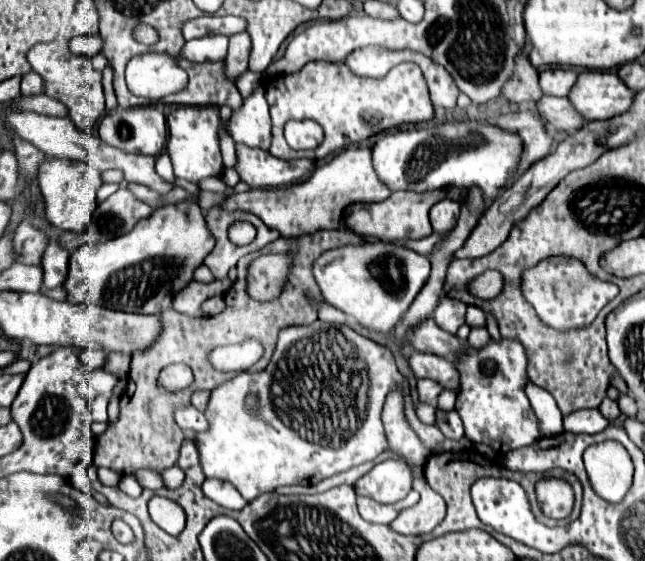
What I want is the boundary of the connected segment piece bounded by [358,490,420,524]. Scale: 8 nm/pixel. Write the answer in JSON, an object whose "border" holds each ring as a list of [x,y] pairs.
{"border":[[[412,490],[404,500],[396,504],[378,504],[376,500],[370,500],[370,498],[358,498],[358,512],[362,514],[364,520],[372,524],[390,524],[400,510],[414,506],[418,500],[420,500],[420,494],[416,490]]]}

